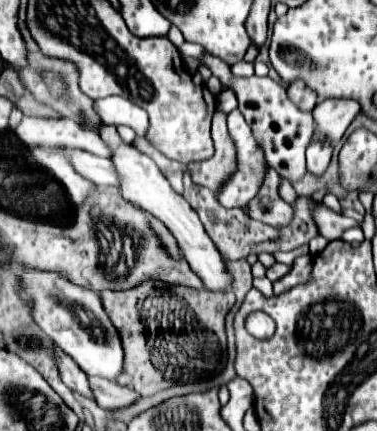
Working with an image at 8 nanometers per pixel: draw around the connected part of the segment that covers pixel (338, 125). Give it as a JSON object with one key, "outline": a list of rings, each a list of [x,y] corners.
{"outline":[[[323,100],[315,106],[313,110],[313,122],[315,122],[315,134],[313,134],[313,140],[315,138],[327,138],[327,142],[337,142],[341,140],[341,136],[345,134],[347,126],[351,124],[351,120],[361,112],[361,106],[357,102],[351,102],[351,100]]]}

